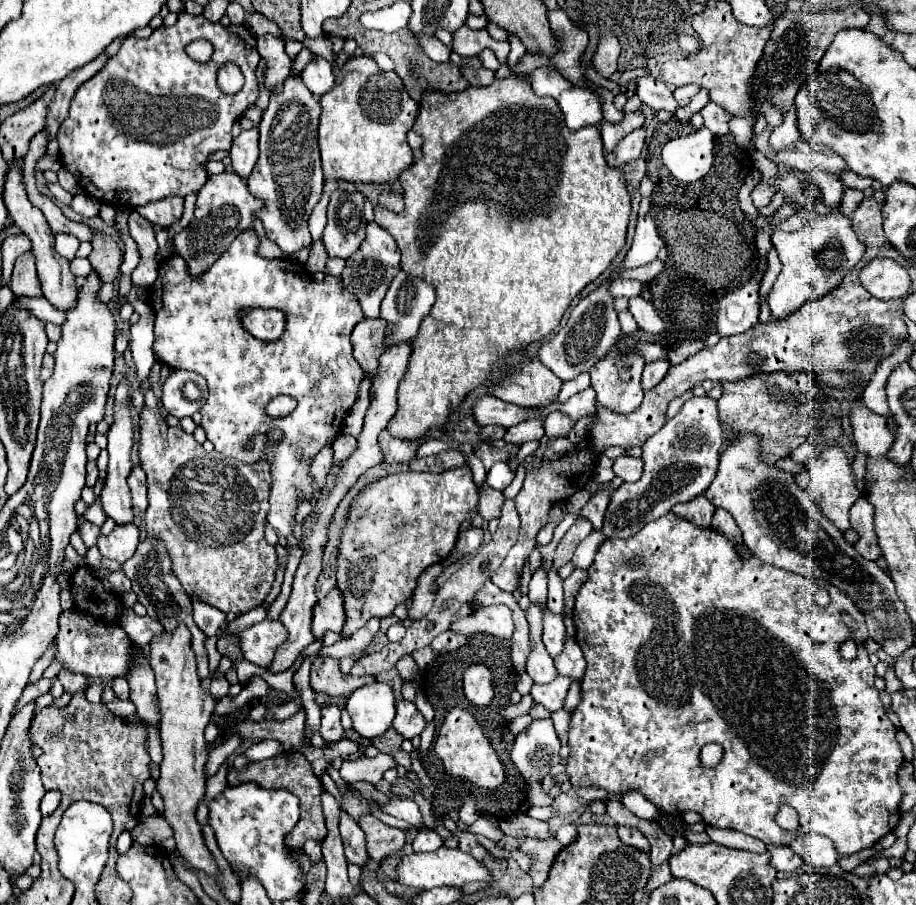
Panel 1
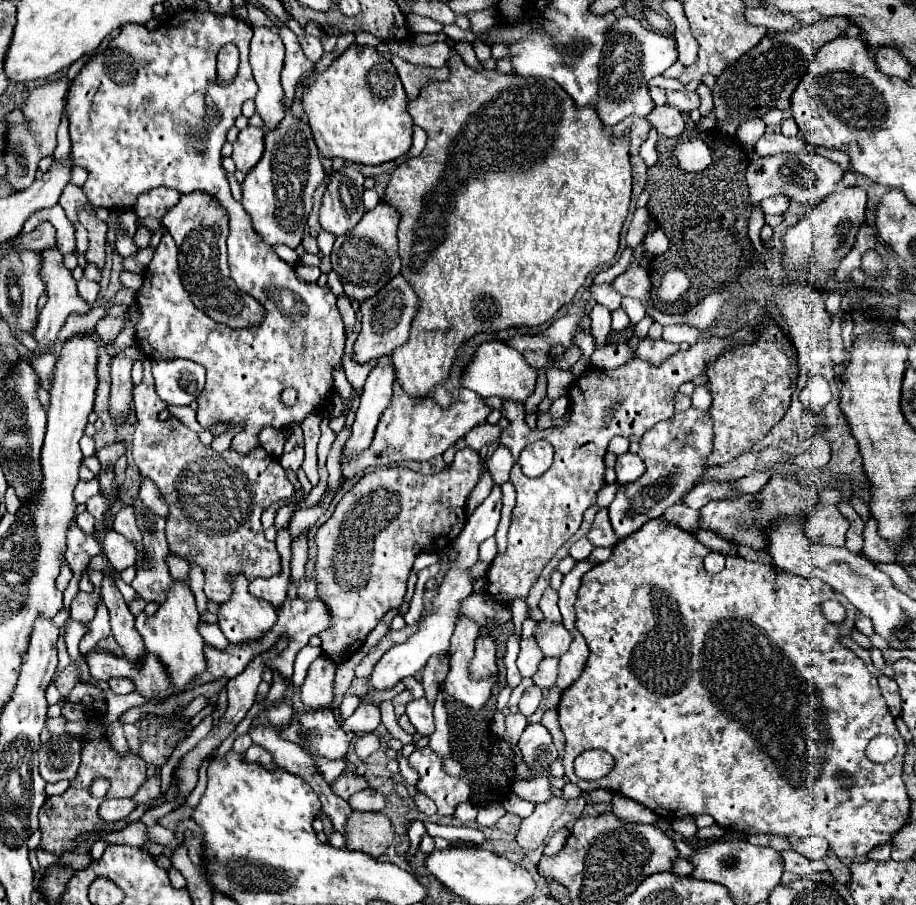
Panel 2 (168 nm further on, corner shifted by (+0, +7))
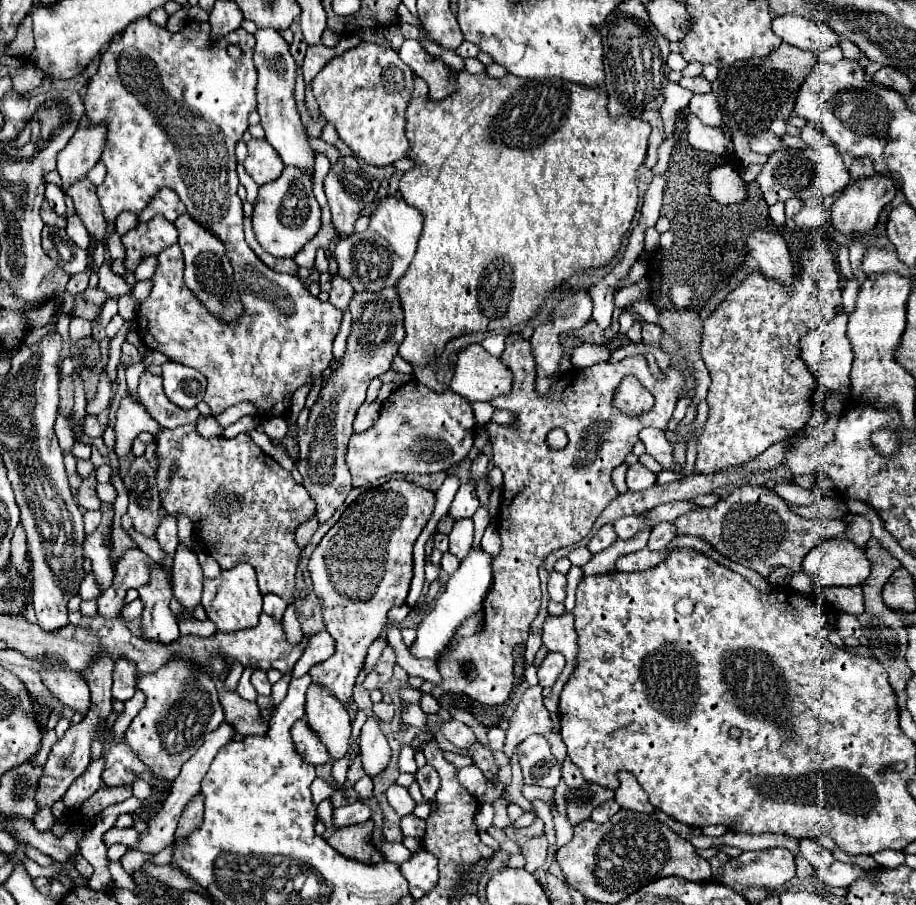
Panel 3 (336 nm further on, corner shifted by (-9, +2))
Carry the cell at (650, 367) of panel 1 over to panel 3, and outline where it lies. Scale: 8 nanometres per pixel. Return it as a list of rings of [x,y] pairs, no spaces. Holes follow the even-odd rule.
[[[642,322],[642,342],[644,344],[658,344],[660,336],[662,336],[662,328],[658,324]]]

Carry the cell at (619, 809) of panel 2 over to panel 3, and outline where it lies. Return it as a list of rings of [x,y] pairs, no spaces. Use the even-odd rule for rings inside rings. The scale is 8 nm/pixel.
[[[620,772],[620,788],[616,790],[616,802],[626,810],[646,812],[646,814],[654,812],[654,808],[648,802],[648,796],[642,792],[640,784],[630,772]]]

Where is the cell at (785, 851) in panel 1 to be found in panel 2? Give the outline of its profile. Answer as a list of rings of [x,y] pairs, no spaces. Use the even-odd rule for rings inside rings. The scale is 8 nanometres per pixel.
[[[781,851],[781,857],[783,857],[783,869],[785,871],[791,871],[795,875],[809,875],[813,873],[813,867],[811,867],[811,861],[807,861],[807,857],[799,857],[799,853],[795,851]]]

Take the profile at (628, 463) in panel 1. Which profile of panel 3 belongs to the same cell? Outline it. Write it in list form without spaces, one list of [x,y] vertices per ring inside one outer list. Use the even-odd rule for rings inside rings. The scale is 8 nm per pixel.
[[[632,464],[626,472],[628,490],[646,490],[648,486],[656,484],[656,474],[648,470],[644,464]]]

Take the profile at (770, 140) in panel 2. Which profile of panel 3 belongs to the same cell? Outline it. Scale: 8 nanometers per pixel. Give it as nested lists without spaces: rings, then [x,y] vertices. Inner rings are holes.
[[[764,130],[750,140],[750,150],[758,152],[758,154],[772,154],[772,152],[782,150],[782,148],[784,148],[782,140],[778,136],[774,136],[770,130]]]

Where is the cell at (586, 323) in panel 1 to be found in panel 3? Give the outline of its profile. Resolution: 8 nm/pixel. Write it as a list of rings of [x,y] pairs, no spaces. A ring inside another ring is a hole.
[[[494,334],[494,336],[488,336],[484,338],[480,344],[484,346],[484,350],[488,350],[492,356],[500,356],[502,350],[504,350],[504,334]]]

